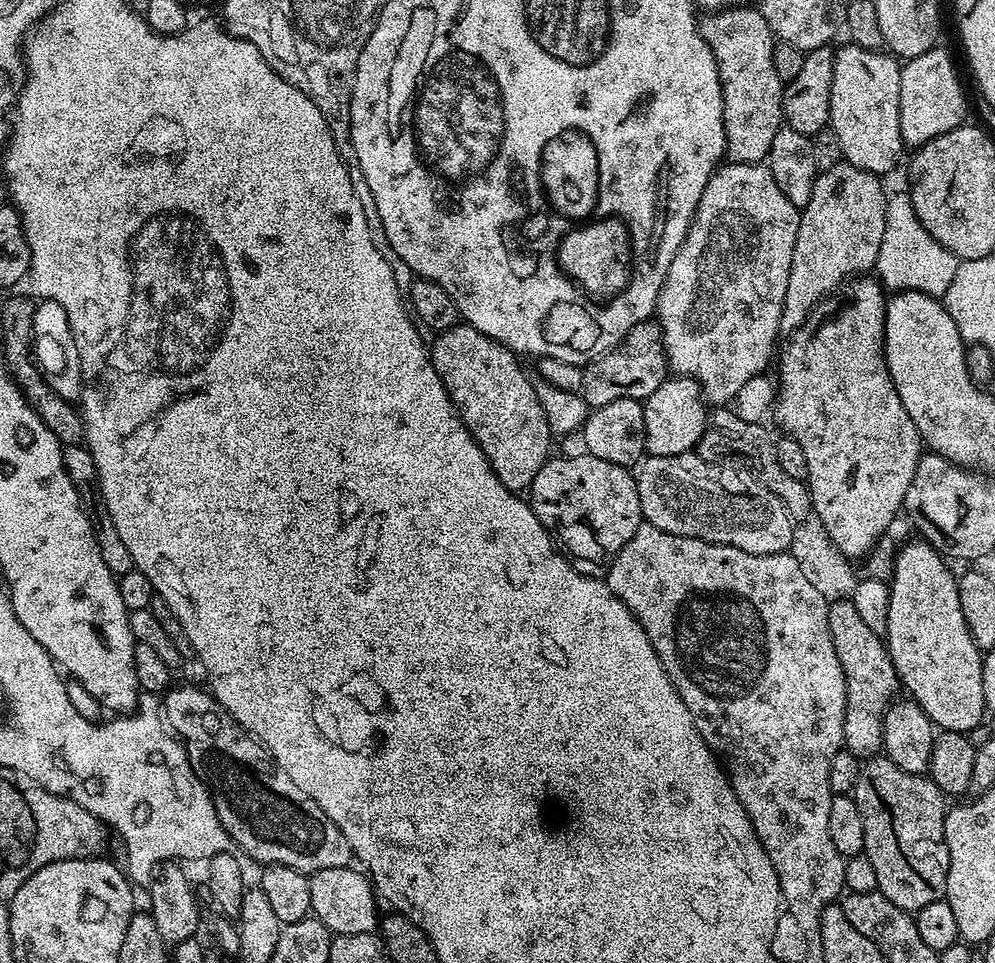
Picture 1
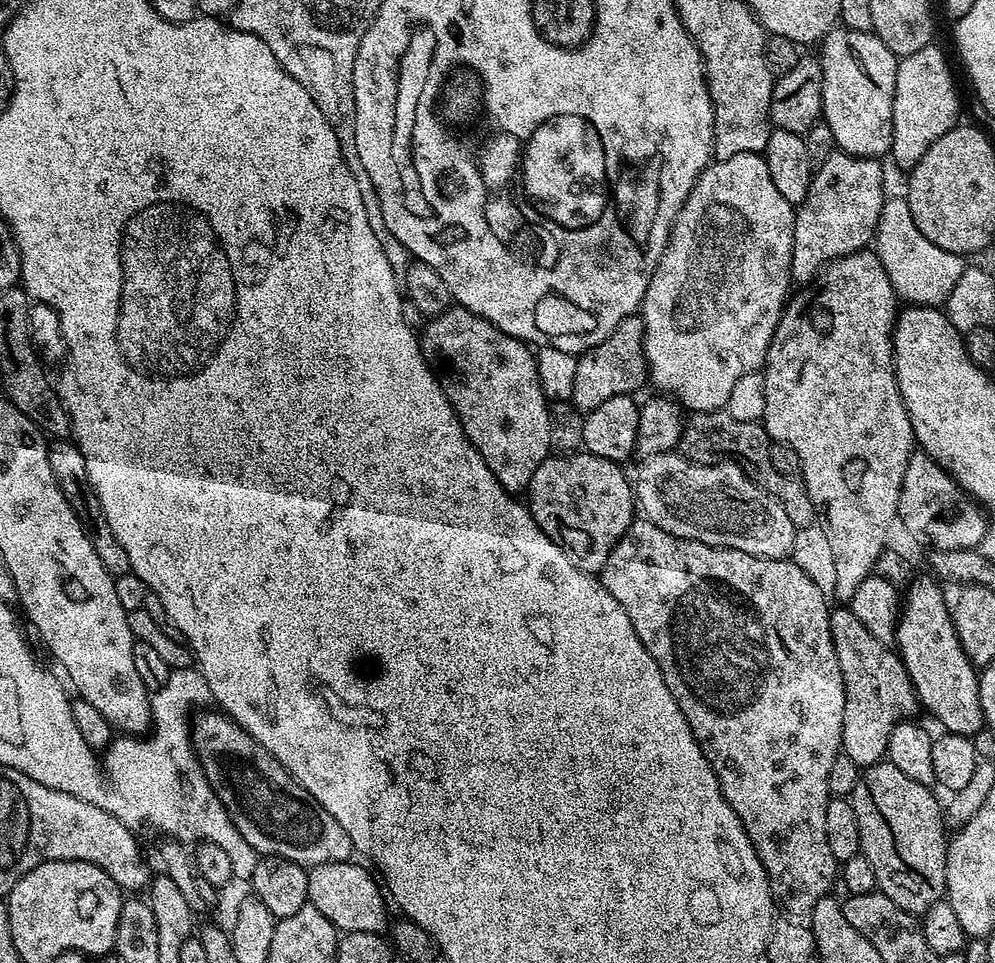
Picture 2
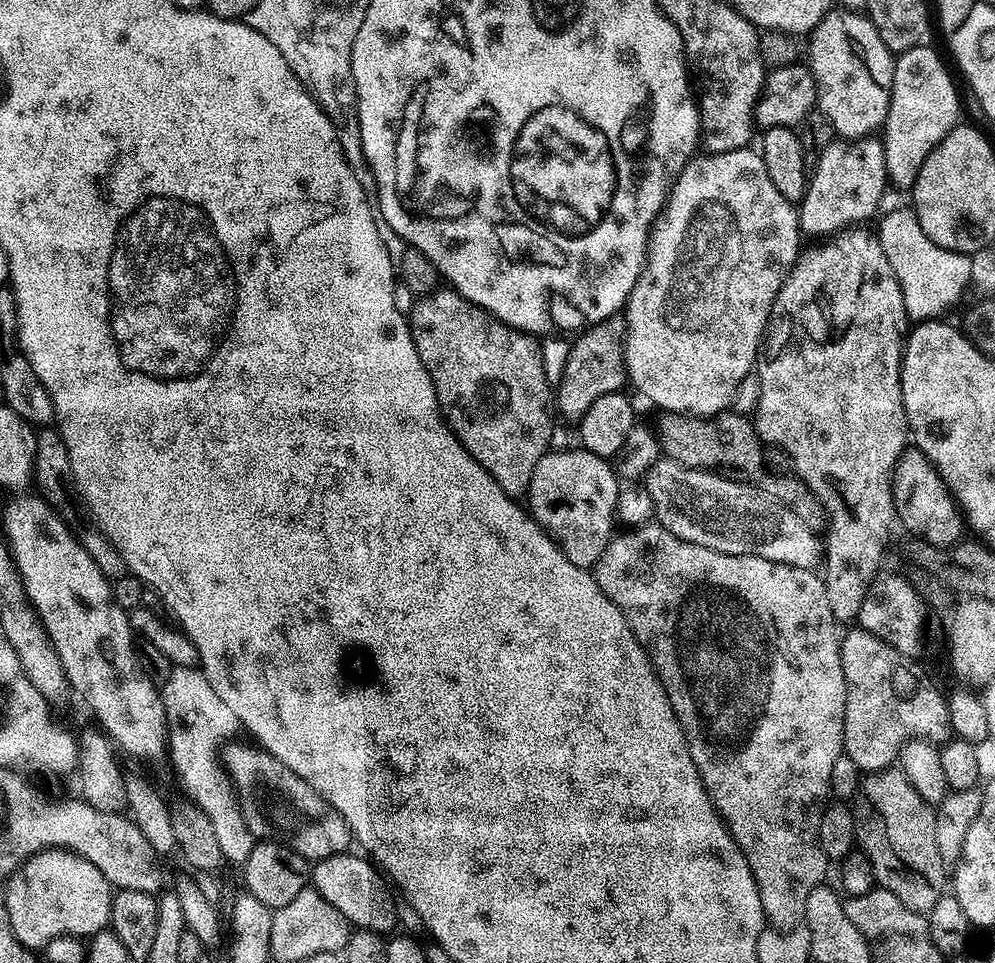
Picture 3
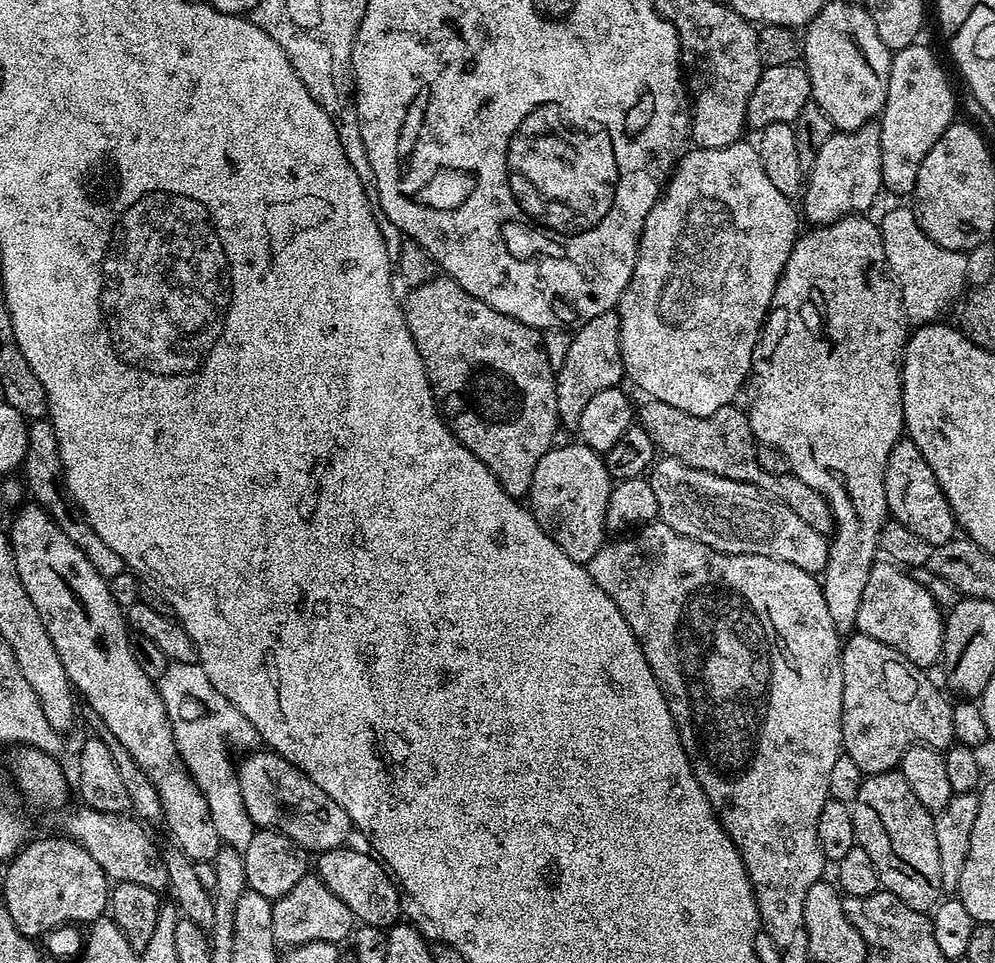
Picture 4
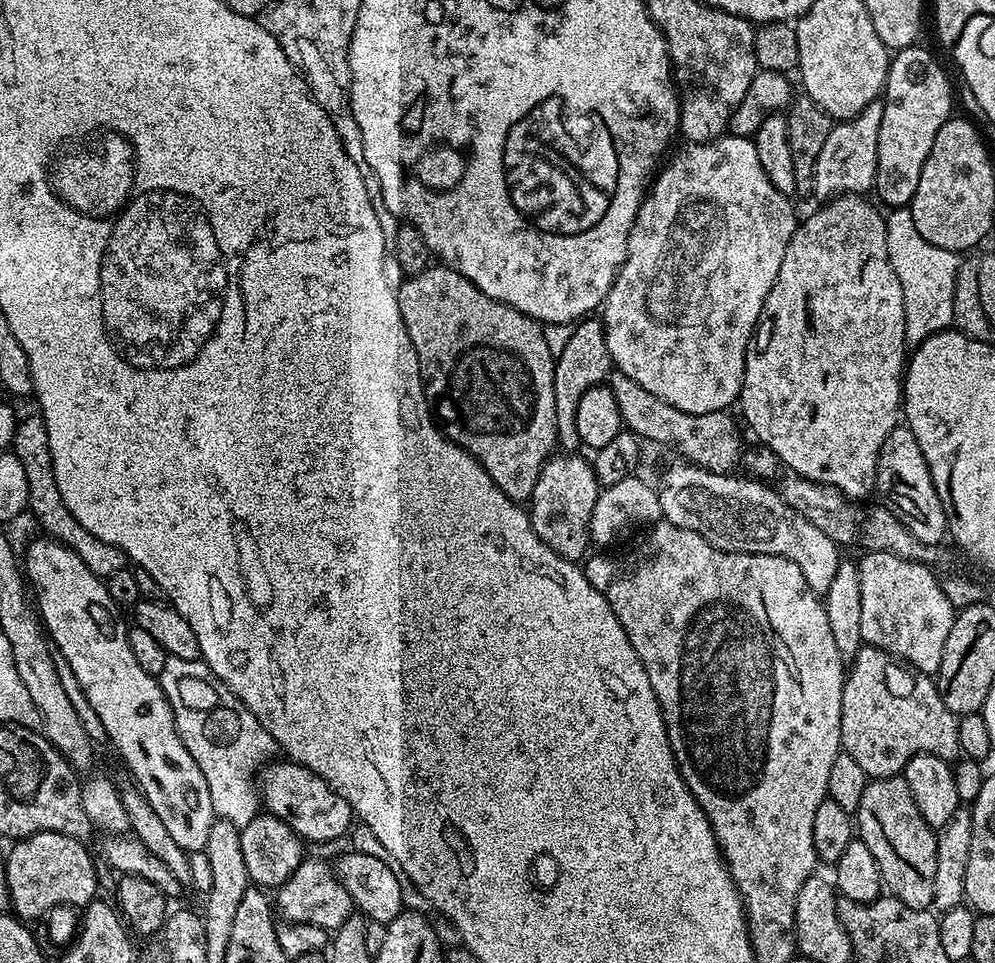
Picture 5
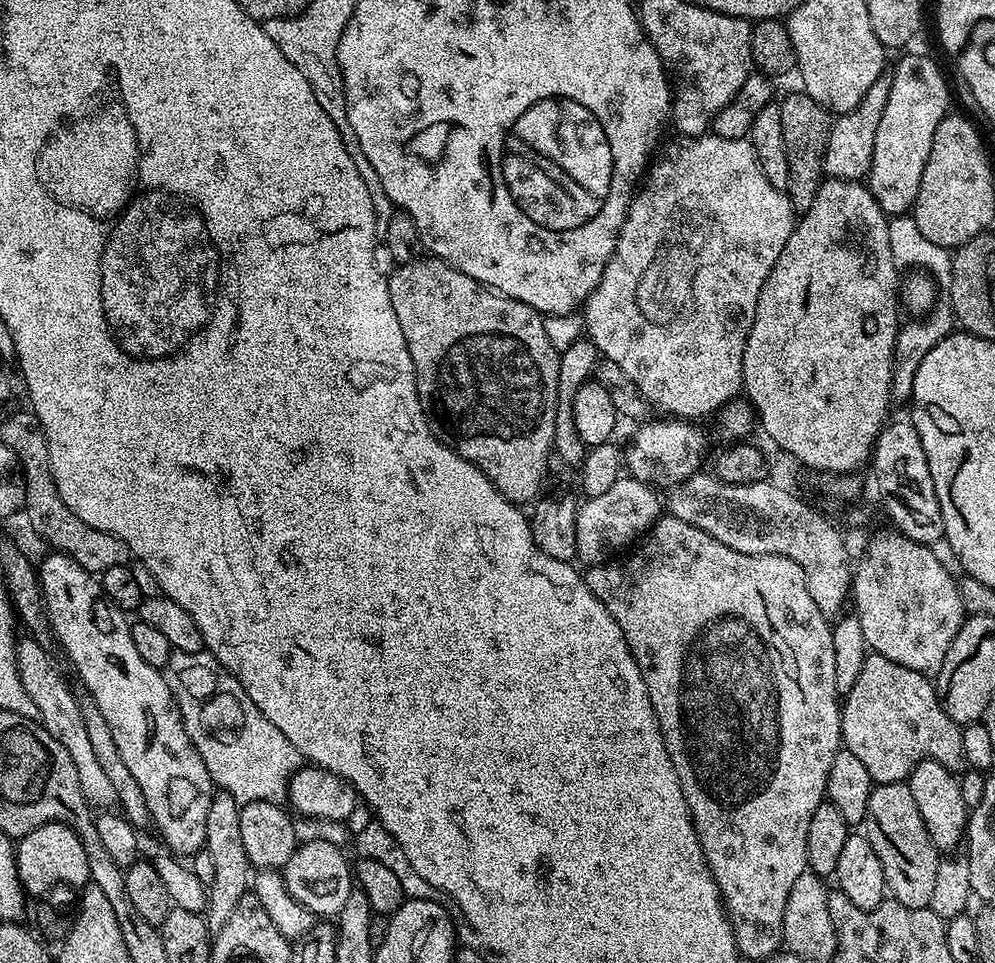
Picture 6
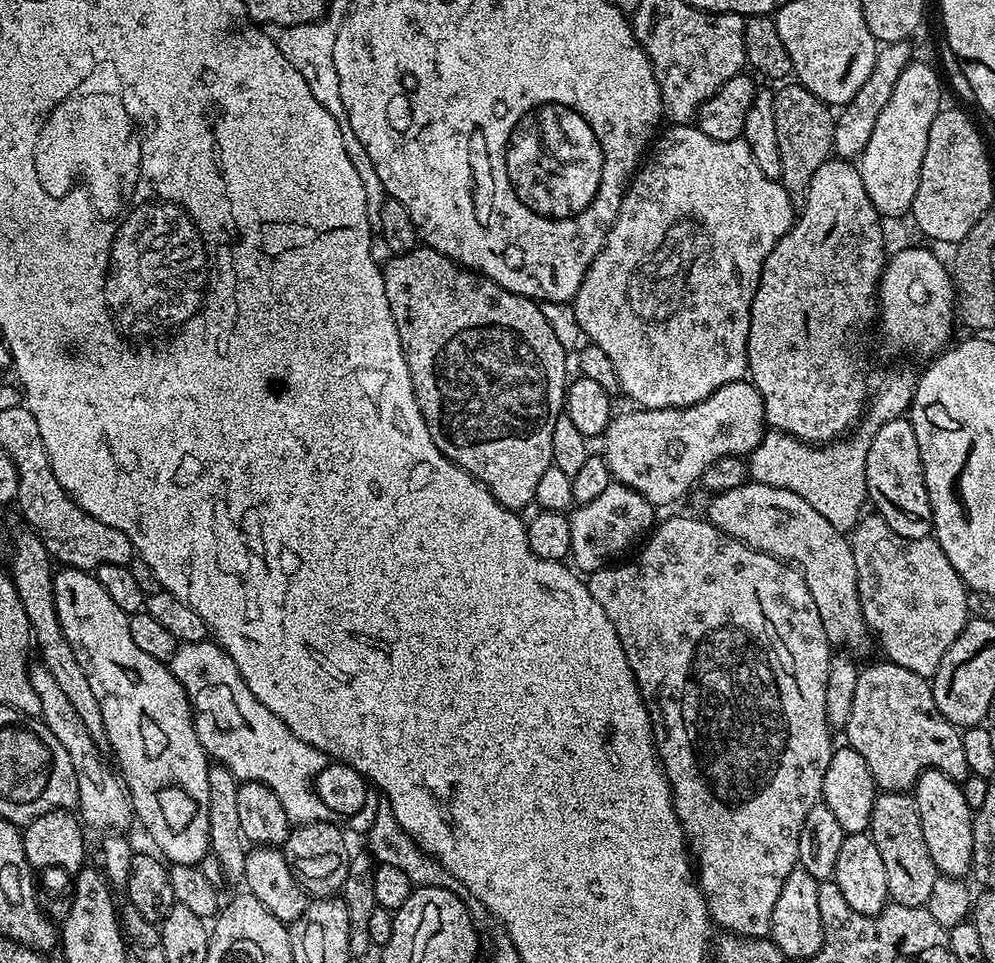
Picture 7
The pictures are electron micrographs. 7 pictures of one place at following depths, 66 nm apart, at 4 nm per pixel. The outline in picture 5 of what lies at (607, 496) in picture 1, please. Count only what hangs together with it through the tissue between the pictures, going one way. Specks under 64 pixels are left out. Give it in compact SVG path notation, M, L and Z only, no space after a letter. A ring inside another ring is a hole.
M556 454L544 464L538 486L534 486L530 515L538 538L542 538L542 542L563 560L580 562L585 559L587 548L590 548L588 527L591 514L601 491L591 463L583 460L580 454Z

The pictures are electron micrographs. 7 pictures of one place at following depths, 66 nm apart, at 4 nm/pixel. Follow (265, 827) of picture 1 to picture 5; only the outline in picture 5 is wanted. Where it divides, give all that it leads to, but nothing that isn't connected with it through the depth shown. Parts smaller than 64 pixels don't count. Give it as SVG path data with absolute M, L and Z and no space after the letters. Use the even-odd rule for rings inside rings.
M272 762L259 773L258 791L262 804L271 816L282 818L305 841L325 840L331 842L340 836L348 836L348 827L354 824L352 807L318 774L301 764Z

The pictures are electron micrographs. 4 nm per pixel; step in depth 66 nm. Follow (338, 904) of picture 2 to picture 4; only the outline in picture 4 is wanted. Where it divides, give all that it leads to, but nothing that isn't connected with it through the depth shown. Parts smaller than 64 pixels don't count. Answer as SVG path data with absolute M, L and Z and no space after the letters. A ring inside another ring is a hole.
M345 846L319 853L314 860L315 875L328 887L330 894L346 904L360 924L387 930L402 916L396 882L387 867L371 851L359 852L352 847Z

